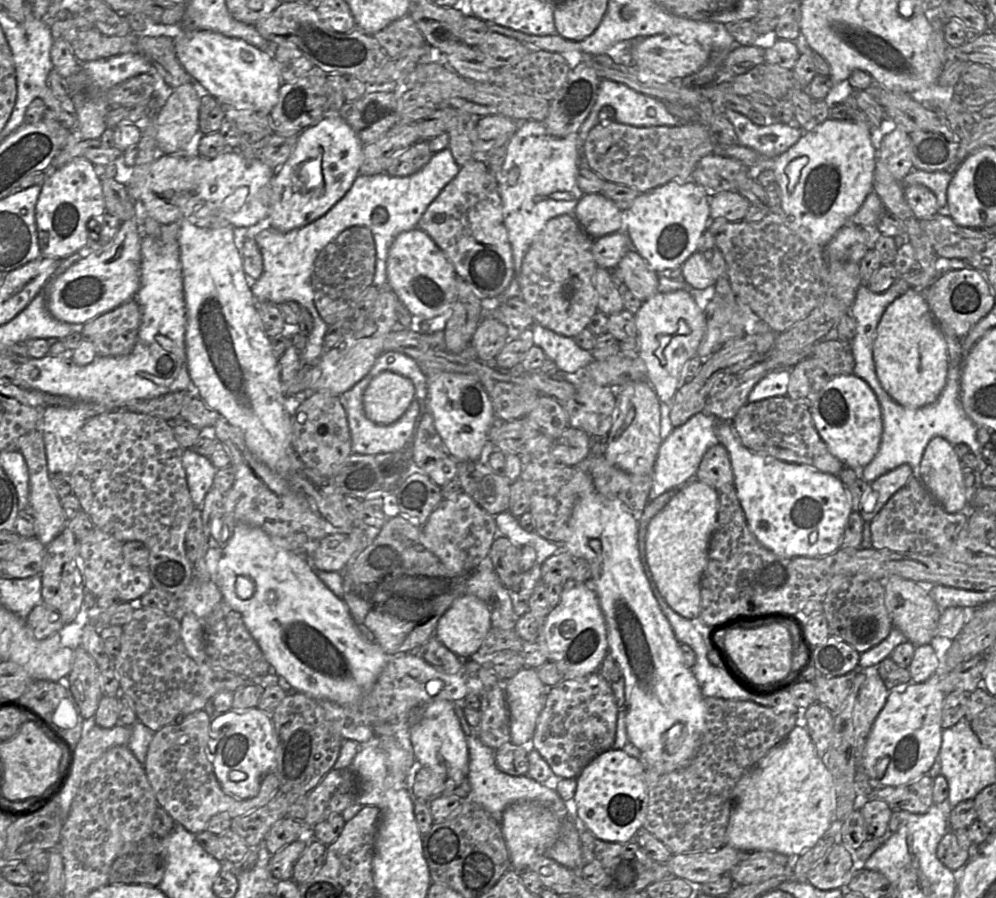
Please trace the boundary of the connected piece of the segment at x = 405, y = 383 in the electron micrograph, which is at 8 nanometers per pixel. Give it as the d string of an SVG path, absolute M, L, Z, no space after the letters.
M384 371L374 377L364 391L366 416L379 424L391 424L407 410L415 396L415 386L408 377Z

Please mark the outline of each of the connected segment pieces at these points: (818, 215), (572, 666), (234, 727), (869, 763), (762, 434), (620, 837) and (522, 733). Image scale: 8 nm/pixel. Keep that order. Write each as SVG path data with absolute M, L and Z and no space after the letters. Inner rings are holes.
M827 119L809 131L803 131L800 139L787 151L777 157L766 157L752 148L738 145L715 145L712 154L740 160L749 168L749 176L756 176L763 170L772 170L781 190L781 207L789 221L789 227L804 241L825 247L835 233L862 206L867 195L873 191L873 175L877 150L871 141L871 132L865 122Z
M574 580L563 584L560 600L548 612L536 641L546 648L546 658L554 662L566 678L583 677L595 672L608 652L608 642L605 617L591 585Z
M258 708L231 710L212 720L210 739L218 741L216 754L212 755L214 774L227 795L236 800L247 800L255 797L263 779L269 773L276 773L278 739L272 719L273 714L266 714Z
M956 641L947 651L939 667L926 681L909 683L905 687L892 688L886 703L868 735L864 749L864 767L875 787L899 786L927 775L935 762L942 741L942 708L945 693L939 688L941 679L963 661ZM878 759L887 760L885 774L877 777L875 765Z
M776 396L747 403L739 409L731 423L742 444L753 452L777 459L815 467L821 472L838 475L844 464L831 454L819 436L810 407L788 396Z
M608 749L596 756L577 776L574 803L584 827L596 838L615 843L628 843L643 826L648 790L643 764L622 749Z
M524 667L504 682L509 713L510 743L528 746L546 703L548 688L531 667Z

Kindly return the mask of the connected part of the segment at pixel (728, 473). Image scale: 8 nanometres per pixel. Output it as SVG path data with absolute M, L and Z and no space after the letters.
M720 442L711 446L703 455L696 478L716 490L733 484L734 475L730 456Z

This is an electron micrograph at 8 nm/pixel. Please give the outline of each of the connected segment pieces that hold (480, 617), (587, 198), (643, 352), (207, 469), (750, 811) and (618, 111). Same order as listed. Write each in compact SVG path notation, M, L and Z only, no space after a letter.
M465 594L439 619L435 636L464 660L476 656L491 627L490 603Z
M602 193L584 194L573 214L592 240L624 230L624 212Z
M686 289L657 292L643 301L635 314L639 357L647 368L648 382L661 403L670 404L685 363L696 356L706 328L704 309Z
M190 448L183 451L182 463L192 501L196 507L201 506L206 494L213 487L217 469L209 457Z
M796 725L787 737L749 769L734 790L727 828L727 844L740 851L775 851L795 858L826 835L832 823L832 777L825 760L817 754L805 725Z
M604 78L600 82L598 96L591 112L576 133L577 137L580 139L580 142L583 142L583 140L587 137L589 131L598 122L600 122L598 114L601 108L605 105L610 105L615 109L615 121L620 123L638 127L676 126L680 124L679 118L668 111L663 101L638 92L625 84Z

